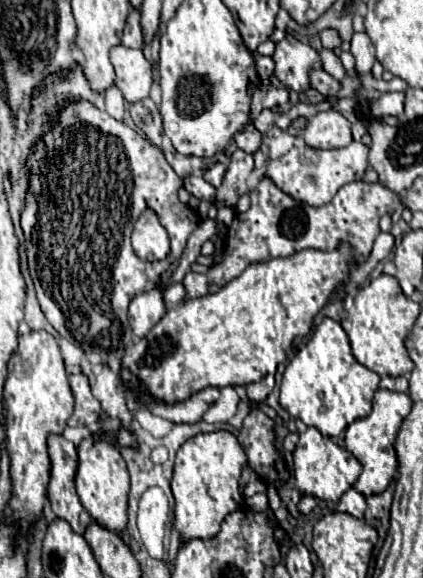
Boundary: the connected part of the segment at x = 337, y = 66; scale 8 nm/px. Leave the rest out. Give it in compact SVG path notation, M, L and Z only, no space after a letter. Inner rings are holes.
M323 48L323 50L319 52L319 56L321 56L321 62L323 62L325 72L329 72L333 78L343 78L343 76L345 76L345 68L343 68L341 60L335 56L333 50ZM339 74L341 74L341 76L339 76Z

